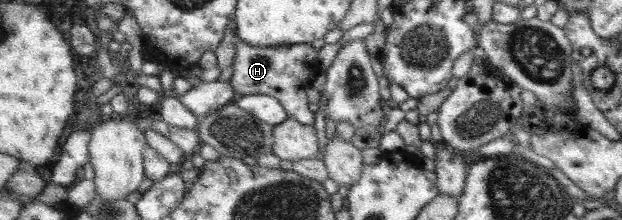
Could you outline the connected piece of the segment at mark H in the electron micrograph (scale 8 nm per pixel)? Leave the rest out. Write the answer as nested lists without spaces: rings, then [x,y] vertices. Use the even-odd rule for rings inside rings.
[[[236,31],[236,59],[234,59],[233,74],[229,82],[239,96],[271,95],[283,103],[290,117],[300,120],[300,123],[314,125],[314,111],[310,111],[308,87],[314,72],[321,66],[319,51],[310,43],[294,46],[254,47],[240,39]]]

